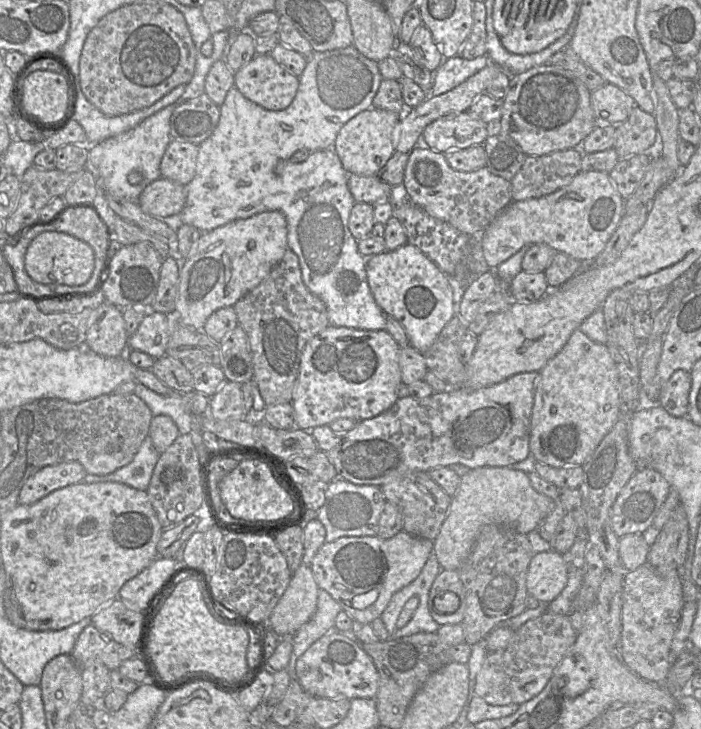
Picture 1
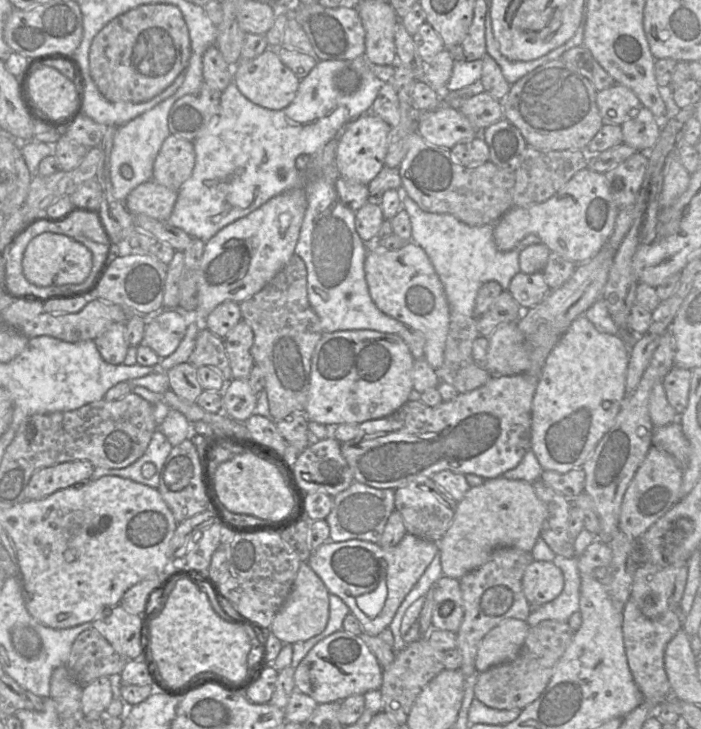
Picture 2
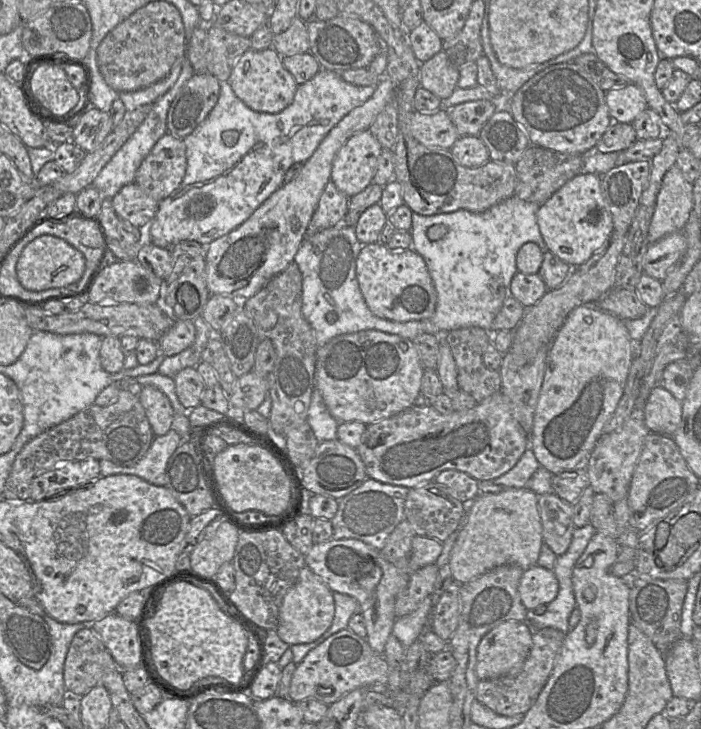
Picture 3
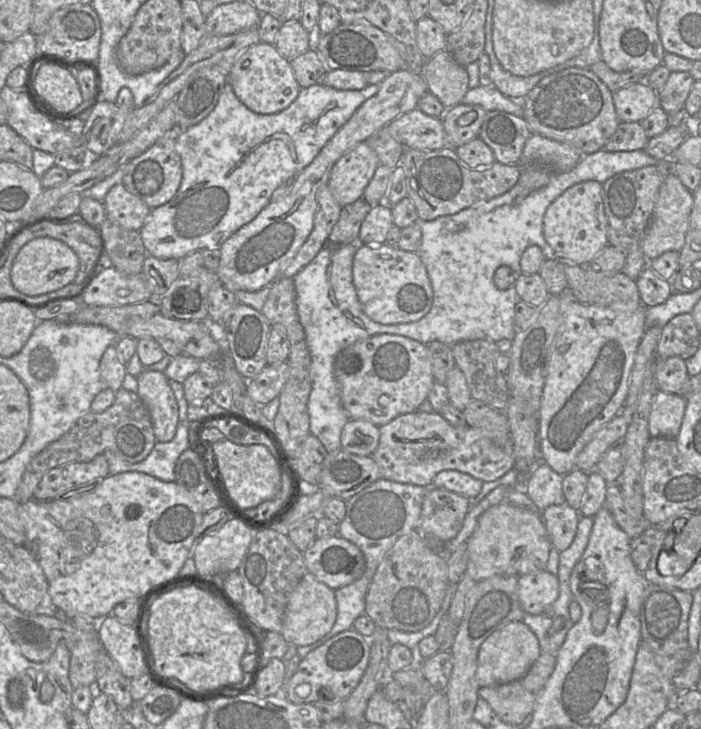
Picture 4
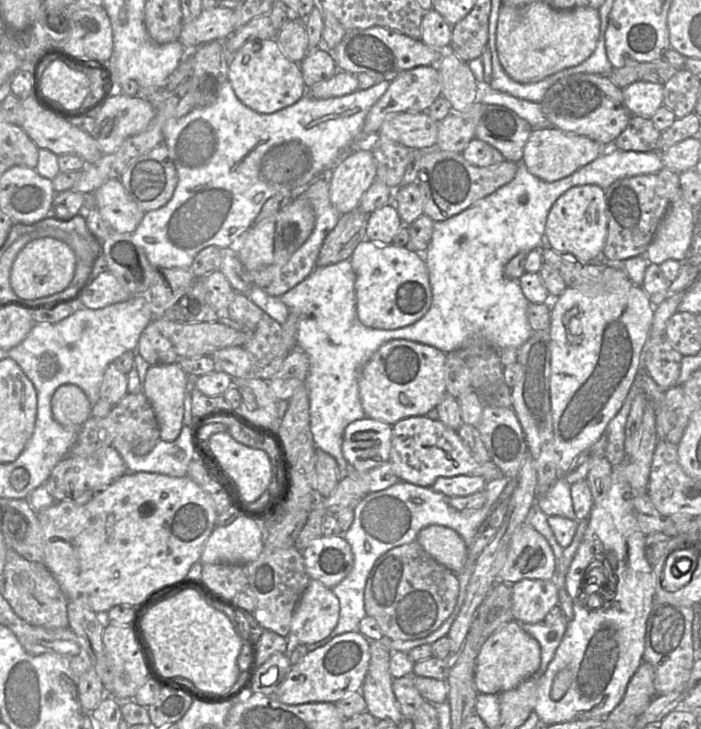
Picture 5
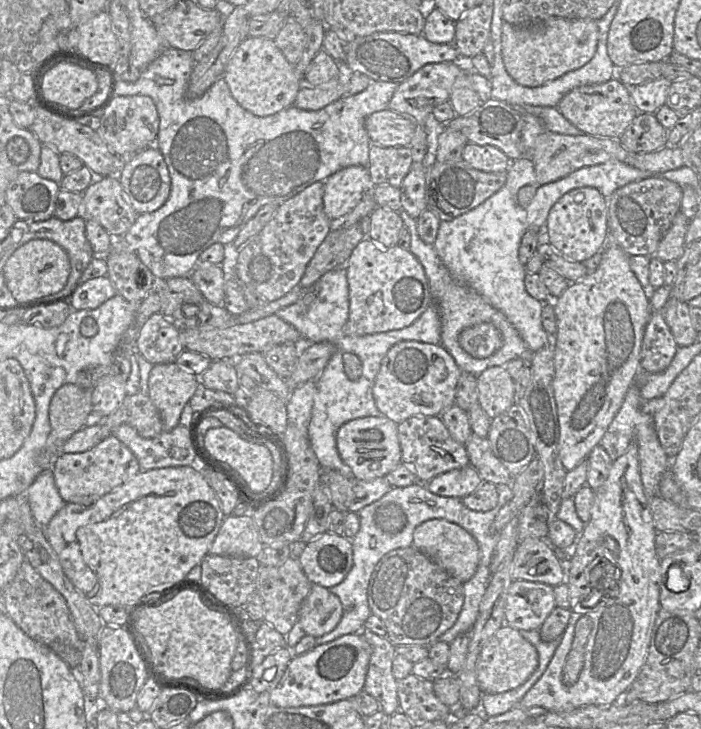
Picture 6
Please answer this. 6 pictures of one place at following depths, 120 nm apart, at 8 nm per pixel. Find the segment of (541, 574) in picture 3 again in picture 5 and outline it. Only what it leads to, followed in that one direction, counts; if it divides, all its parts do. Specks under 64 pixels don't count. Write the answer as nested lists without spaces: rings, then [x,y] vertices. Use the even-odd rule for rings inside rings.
[[[522,579],[512,584],[514,620],[531,624],[542,622],[550,609],[558,605],[559,586],[556,579]]]

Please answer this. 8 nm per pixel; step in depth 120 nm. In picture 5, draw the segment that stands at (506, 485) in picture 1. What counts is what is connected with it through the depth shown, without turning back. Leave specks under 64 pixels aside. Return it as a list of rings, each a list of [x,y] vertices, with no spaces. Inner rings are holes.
[[[527,523],[513,533],[498,580],[514,584],[522,579],[555,579],[557,563],[545,537]]]

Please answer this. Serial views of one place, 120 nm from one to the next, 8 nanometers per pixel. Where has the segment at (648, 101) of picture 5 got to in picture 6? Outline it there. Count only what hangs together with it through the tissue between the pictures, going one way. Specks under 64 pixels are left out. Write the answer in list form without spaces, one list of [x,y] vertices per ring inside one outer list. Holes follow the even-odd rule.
[[[664,77],[630,88],[631,97],[639,113],[654,114],[665,105],[671,81]]]

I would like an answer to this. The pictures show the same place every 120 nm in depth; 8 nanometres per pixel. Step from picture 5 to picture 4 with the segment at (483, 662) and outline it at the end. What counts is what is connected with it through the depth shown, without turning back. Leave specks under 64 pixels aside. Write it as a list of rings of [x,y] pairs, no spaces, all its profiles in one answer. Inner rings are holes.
[[[512,621],[493,632],[481,645],[476,677],[479,687],[509,683],[523,677],[541,654],[540,644],[522,621]]]

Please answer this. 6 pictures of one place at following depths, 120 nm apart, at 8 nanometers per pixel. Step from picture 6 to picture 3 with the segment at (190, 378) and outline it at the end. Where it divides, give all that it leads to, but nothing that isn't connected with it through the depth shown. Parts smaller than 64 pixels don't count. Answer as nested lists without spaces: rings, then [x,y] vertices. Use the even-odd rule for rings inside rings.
[[[141,385],[140,401],[155,436],[162,436],[171,429],[175,411],[167,395],[151,385]]]

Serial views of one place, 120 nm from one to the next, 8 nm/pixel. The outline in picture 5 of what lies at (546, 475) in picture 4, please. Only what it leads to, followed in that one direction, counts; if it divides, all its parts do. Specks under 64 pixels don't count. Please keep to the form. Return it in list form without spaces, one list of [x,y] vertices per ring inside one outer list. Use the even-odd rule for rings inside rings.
[[[563,475],[548,490],[545,495],[537,496],[536,504],[546,514],[546,516],[562,516],[578,521],[570,492],[570,484]]]

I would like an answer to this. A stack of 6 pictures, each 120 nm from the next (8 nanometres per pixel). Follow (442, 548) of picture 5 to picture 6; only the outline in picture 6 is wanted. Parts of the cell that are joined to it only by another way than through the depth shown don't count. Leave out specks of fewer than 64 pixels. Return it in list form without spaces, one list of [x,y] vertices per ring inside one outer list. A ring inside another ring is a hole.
[[[430,519],[418,525],[413,533],[413,546],[461,583],[471,579],[478,568],[480,549],[477,541],[464,528],[447,520]]]

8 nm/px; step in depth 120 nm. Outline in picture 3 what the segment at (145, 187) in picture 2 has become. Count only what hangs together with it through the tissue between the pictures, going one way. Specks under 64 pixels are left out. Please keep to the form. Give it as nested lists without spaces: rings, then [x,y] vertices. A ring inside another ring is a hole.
[[[136,183],[123,186],[111,198],[116,214],[133,226],[146,229],[155,217],[159,202],[147,195]]]

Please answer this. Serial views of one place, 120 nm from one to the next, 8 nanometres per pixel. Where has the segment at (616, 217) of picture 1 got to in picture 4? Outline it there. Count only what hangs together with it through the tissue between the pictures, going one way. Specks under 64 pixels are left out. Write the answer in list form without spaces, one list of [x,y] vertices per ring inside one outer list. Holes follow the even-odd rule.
[[[586,180],[566,189],[546,209],[543,233],[556,259],[567,259],[577,264],[590,263],[608,245],[602,183]]]

